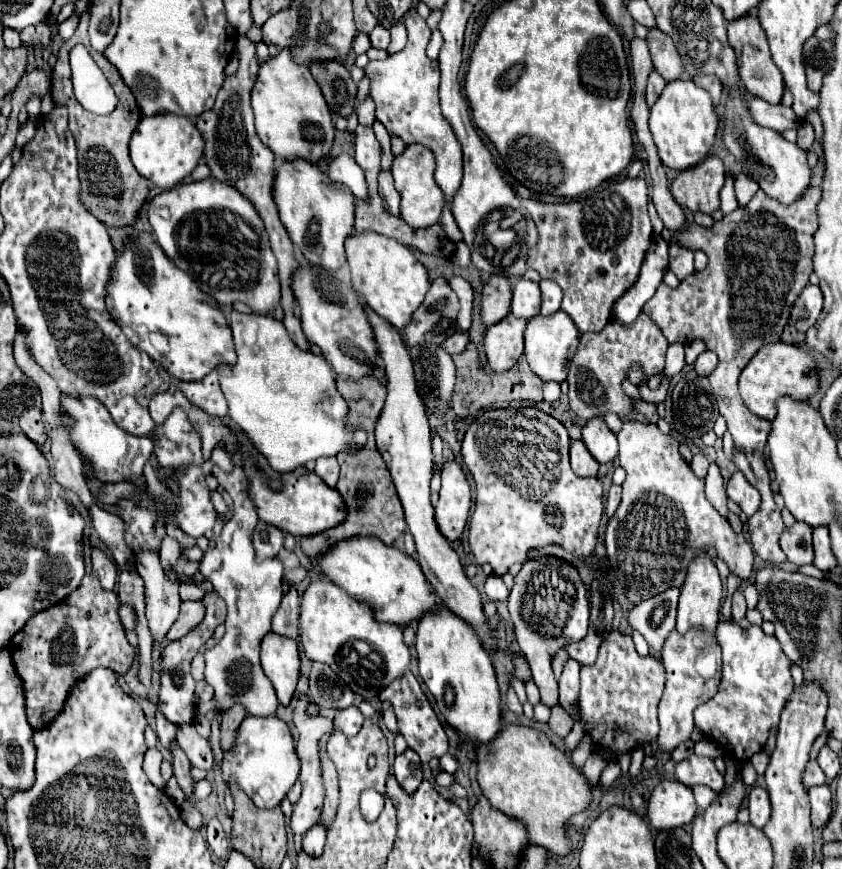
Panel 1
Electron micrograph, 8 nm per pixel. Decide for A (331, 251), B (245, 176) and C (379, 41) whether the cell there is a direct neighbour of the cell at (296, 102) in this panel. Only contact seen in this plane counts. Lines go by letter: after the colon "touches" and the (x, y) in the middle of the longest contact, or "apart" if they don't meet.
A: touches (302, 159)
B: touches (253, 119)
C: apart

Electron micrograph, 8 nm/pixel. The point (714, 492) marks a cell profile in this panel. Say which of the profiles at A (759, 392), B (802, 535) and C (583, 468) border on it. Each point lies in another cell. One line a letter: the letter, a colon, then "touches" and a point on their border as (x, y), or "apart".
A: apart
B: apart
C: apart

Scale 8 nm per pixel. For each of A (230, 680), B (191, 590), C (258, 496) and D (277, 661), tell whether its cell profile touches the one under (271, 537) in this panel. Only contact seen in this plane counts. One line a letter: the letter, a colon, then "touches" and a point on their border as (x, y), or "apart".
A: touches (254, 546)
B: apart
C: touches (272, 525)
D: apart

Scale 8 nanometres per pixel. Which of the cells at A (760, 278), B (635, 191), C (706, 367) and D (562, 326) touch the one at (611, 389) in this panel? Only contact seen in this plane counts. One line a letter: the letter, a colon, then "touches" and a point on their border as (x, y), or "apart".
A: touches (656, 325)
B: touches (596, 331)
C: apart
D: touches (571, 357)

